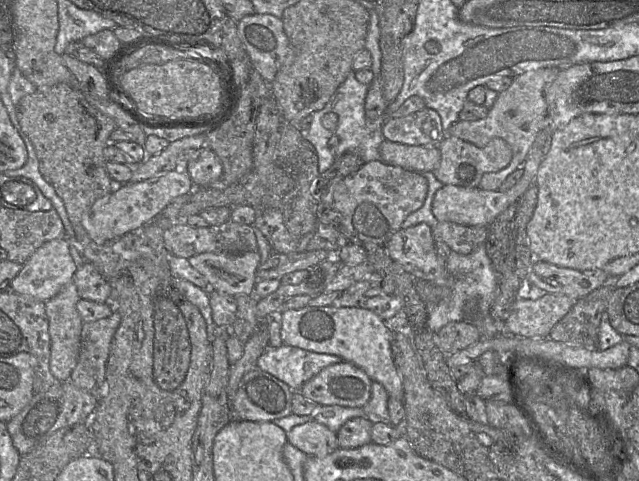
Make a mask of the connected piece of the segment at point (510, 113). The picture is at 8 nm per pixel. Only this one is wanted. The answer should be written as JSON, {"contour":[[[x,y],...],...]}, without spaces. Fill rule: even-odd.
{"contour":[[[541,68],[514,77],[511,85],[498,94],[485,118],[475,121],[458,120],[449,128],[448,135],[481,148],[494,138],[503,139],[511,147],[513,156],[509,165],[498,172],[485,173],[481,178],[479,188],[490,191],[498,190],[505,179],[524,164],[538,133],[545,127],[547,117],[545,88],[555,80],[560,70],[560,68]]]}

